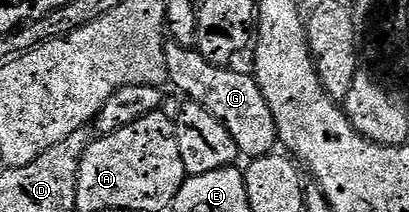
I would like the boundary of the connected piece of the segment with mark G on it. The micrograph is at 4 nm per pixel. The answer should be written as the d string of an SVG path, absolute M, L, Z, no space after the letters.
M173 39L165 40L164 55L171 86L180 89L191 102L202 104L208 112L222 120L238 145L241 156L247 156L248 159L260 158L271 154L277 148L279 131L269 103L253 74L211 63L202 57L197 48Z

